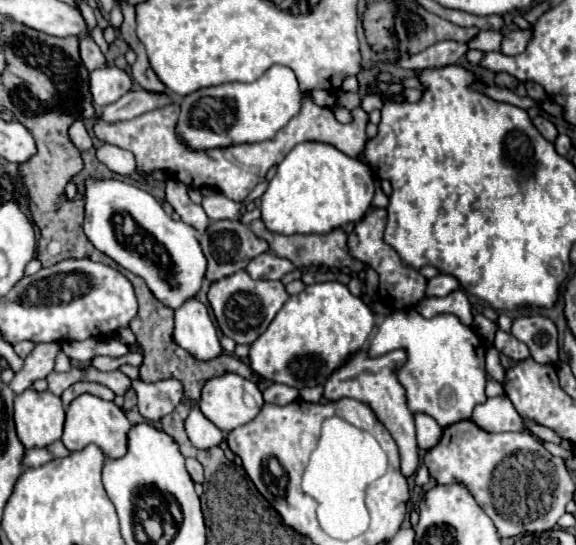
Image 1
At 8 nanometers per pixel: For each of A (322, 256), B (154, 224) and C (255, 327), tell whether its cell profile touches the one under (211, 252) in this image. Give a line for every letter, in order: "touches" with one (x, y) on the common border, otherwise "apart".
A: touches (259, 237)
B: touches (202, 253)
C: touches (229, 275)

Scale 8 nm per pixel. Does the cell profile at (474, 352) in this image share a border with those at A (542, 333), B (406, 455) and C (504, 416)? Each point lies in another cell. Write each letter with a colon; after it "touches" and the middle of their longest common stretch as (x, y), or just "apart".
A: apart
B: touches (396, 372)
C: touches (475, 406)

